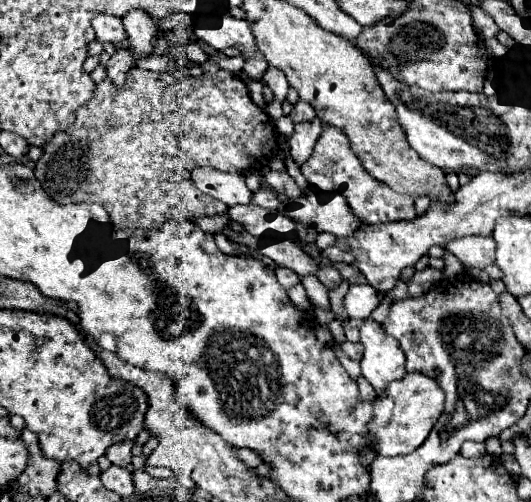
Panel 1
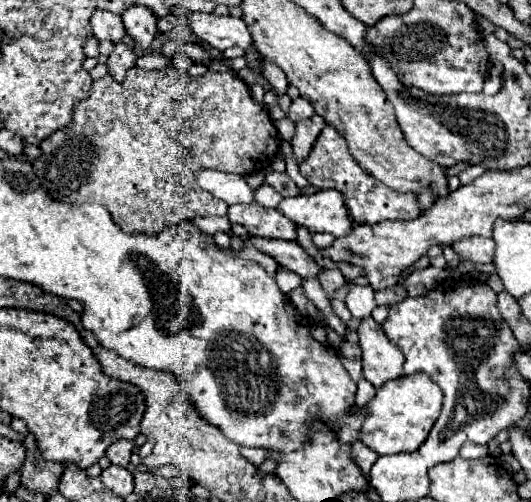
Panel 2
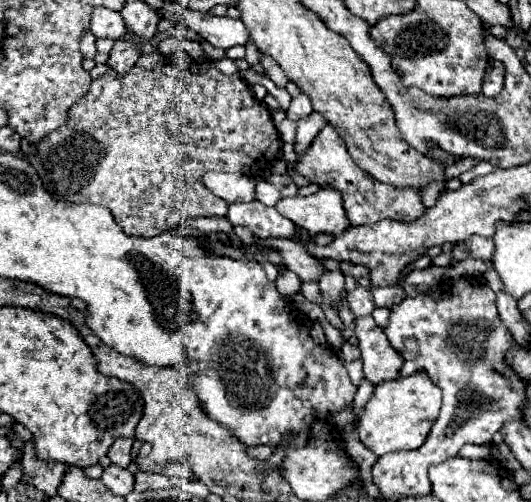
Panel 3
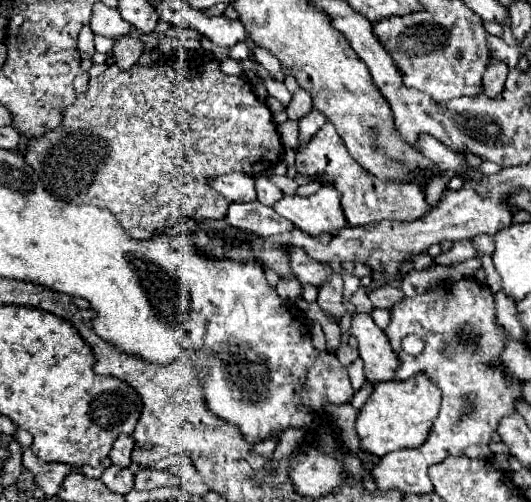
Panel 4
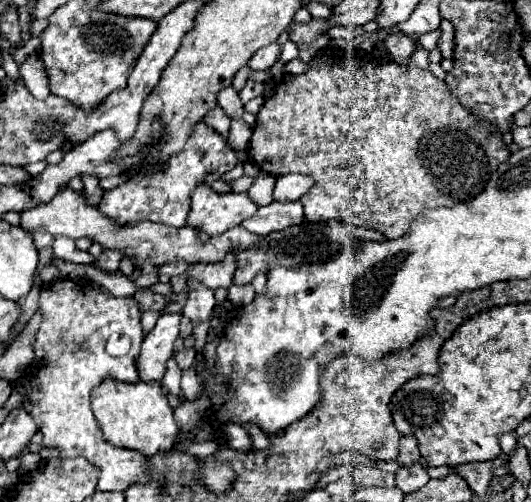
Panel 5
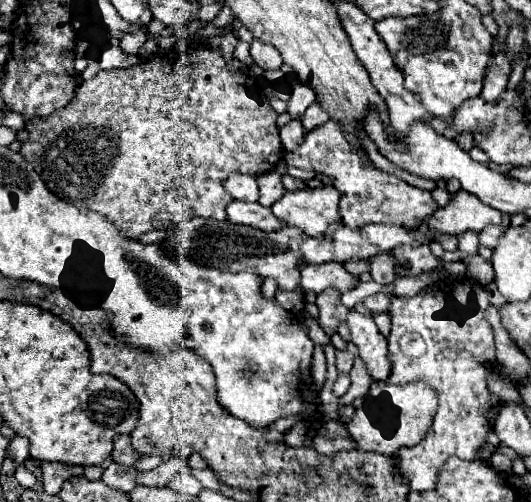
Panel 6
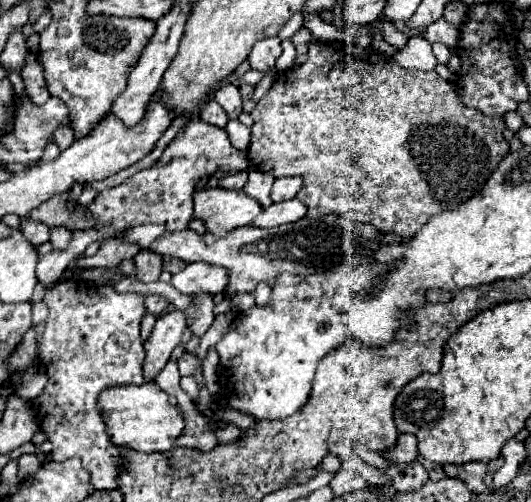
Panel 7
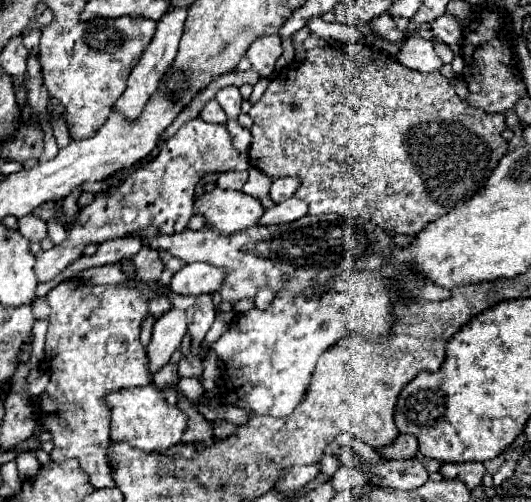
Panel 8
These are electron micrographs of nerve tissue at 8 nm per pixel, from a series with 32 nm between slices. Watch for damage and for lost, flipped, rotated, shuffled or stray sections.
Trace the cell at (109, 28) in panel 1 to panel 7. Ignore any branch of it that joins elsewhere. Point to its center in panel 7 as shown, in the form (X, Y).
(430, 9)

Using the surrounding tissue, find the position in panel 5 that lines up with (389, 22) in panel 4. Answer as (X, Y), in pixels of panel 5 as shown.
(141, 22)

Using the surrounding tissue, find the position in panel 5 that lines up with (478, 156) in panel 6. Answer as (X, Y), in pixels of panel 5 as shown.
(52, 156)

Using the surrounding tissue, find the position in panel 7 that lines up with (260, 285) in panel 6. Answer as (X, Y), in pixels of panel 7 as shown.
(270, 285)

